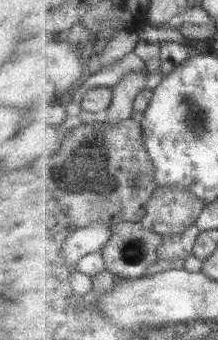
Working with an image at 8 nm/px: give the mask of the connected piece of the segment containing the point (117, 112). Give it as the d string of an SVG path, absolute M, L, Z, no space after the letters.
M147 69L129 72L113 87L113 101L103 114L106 123L119 123L131 117L136 97L146 88L147 77L149 77Z

